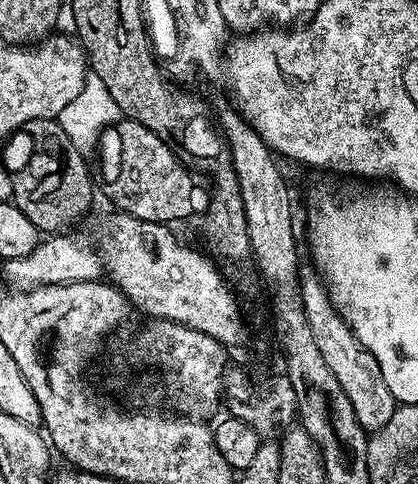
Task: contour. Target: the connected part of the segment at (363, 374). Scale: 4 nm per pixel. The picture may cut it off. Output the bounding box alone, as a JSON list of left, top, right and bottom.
[300,273,397,432]

